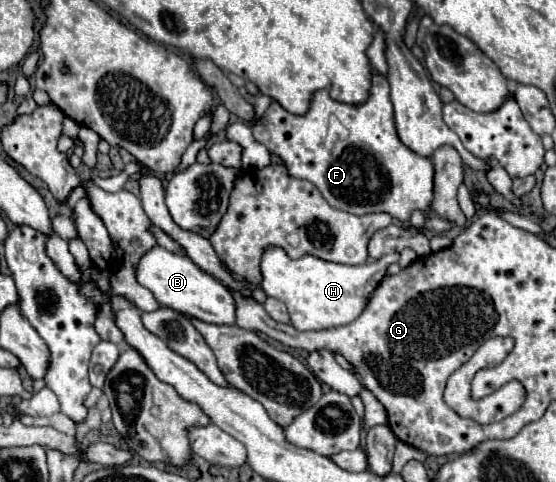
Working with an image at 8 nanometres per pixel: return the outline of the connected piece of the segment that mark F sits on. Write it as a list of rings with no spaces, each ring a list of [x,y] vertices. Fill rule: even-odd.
[[[373,72],[369,98],[363,104],[343,104],[333,100],[327,94],[327,90],[317,90],[313,92],[307,114],[295,116],[273,100],[265,116],[253,126],[253,136],[257,142],[265,144],[271,150],[271,154],[277,154],[283,160],[285,168],[293,178],[305,178],[313,182],[333,208],[345,210],[349,214],[387,212],[393,218],[399,218],[401,222],[409,222],[409,216],[415,208],[427,212],[429,202],[433,200],[433,164],[431,160],[415,154],[399,140],[395,130],[393,104],[389,100],[389,82],[385,82],[385,76],[379,72]],[[331,114],[335,114],[339,122],[349,130],[349,138],[337,138],[333,142],[333,148],[327,148],[325,138],[327,138],[327,124]]]

